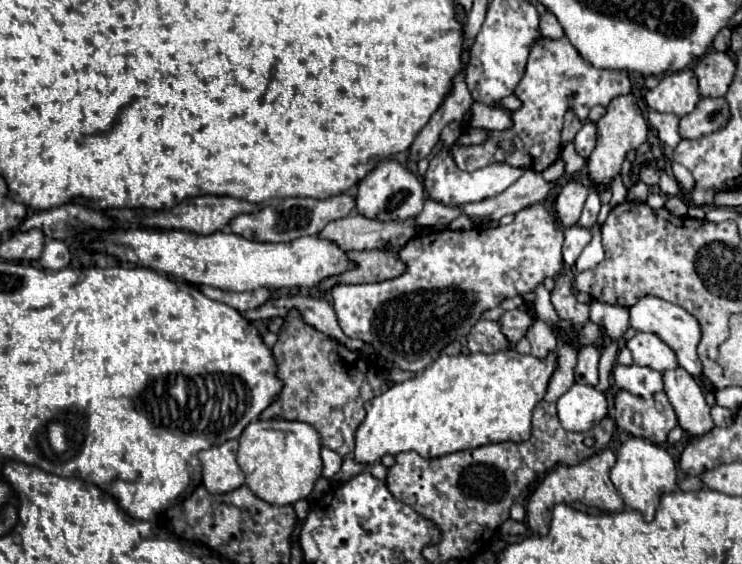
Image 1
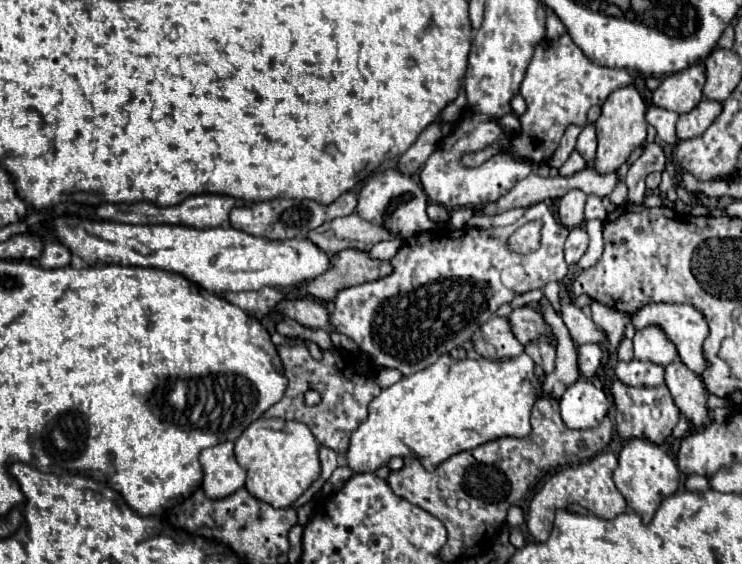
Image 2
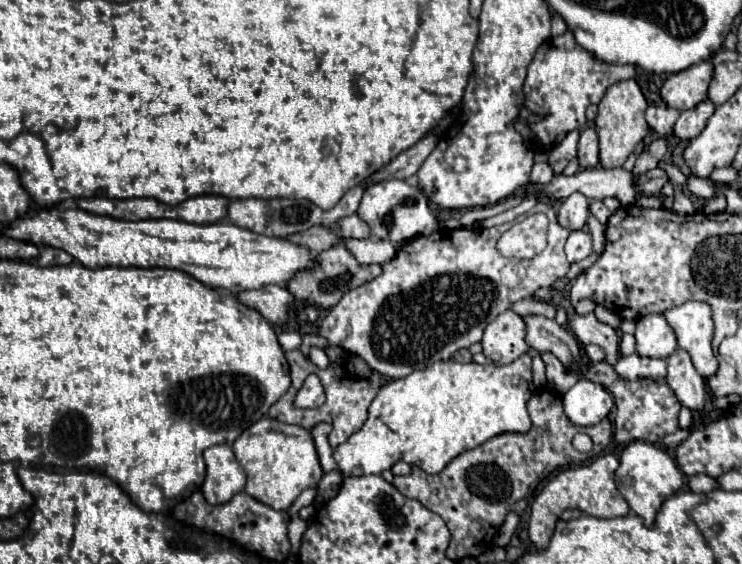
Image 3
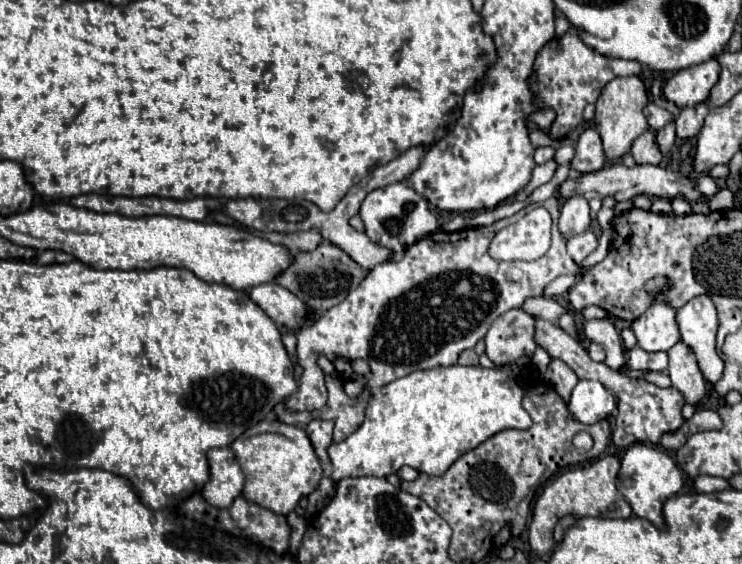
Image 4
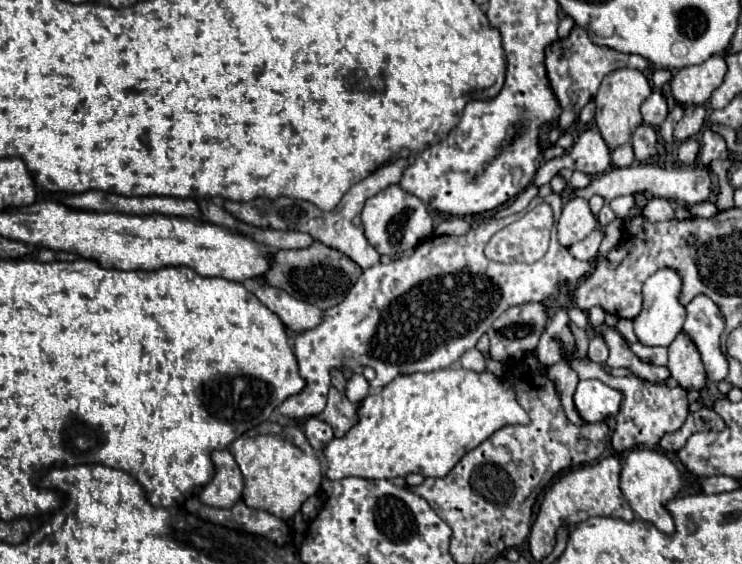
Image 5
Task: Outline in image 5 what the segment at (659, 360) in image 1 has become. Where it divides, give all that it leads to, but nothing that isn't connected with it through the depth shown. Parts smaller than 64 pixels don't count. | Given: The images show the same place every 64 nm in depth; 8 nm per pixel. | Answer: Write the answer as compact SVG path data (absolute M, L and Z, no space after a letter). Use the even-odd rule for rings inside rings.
M664 268L664 270L658 270L656 274L652 274L646 282L644 282L644 288L642 288L642 294L644 294L644 308L642 312L634 318L634 332L638 336L638 340L642 344L648 344L648 346L670 346L672 340L682 332L682 324L684 324L684 318L686 318L686 310L684 306L678 302L678 296L680 296L680 288L682 288L682 280L680 276L670 270L670 268Z

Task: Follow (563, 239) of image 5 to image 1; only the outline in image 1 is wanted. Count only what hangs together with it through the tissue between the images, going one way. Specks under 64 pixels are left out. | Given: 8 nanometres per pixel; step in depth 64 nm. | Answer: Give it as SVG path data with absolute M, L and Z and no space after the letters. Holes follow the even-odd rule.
M570 180L560 188L558 198L556 198L556 214L558 214L558 220L566 228L578 224L578 218L582 214L582 206L588 194L590 194L590 188L586 188L578 180Z

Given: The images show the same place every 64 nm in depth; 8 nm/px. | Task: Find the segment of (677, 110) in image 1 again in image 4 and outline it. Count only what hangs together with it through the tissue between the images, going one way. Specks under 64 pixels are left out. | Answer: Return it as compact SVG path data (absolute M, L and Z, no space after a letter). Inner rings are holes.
M712 58L704 64L684 68L674 76L670 76L662 92L666 100L674 102L678 108L696 106L708 100L710 90L718 80L718 74L720 74L720 64Z

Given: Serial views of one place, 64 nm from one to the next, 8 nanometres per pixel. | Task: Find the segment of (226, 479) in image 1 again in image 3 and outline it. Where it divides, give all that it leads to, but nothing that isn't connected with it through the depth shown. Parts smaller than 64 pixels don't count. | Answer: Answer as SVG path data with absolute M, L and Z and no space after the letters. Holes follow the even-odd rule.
M218 444L204 450L204 462L206 480L202 484L202 492L210 504L224 504L234 494L242 492L246 474L228 444Z

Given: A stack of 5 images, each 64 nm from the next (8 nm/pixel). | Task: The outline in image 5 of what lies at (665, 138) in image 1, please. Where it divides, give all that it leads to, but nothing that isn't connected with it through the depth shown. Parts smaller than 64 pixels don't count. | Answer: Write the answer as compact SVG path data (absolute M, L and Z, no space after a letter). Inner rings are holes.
M654 90L652 96L642 104L642 116L644 116L644 124L656 126L656 128L666 120L668 104L660 90Z

